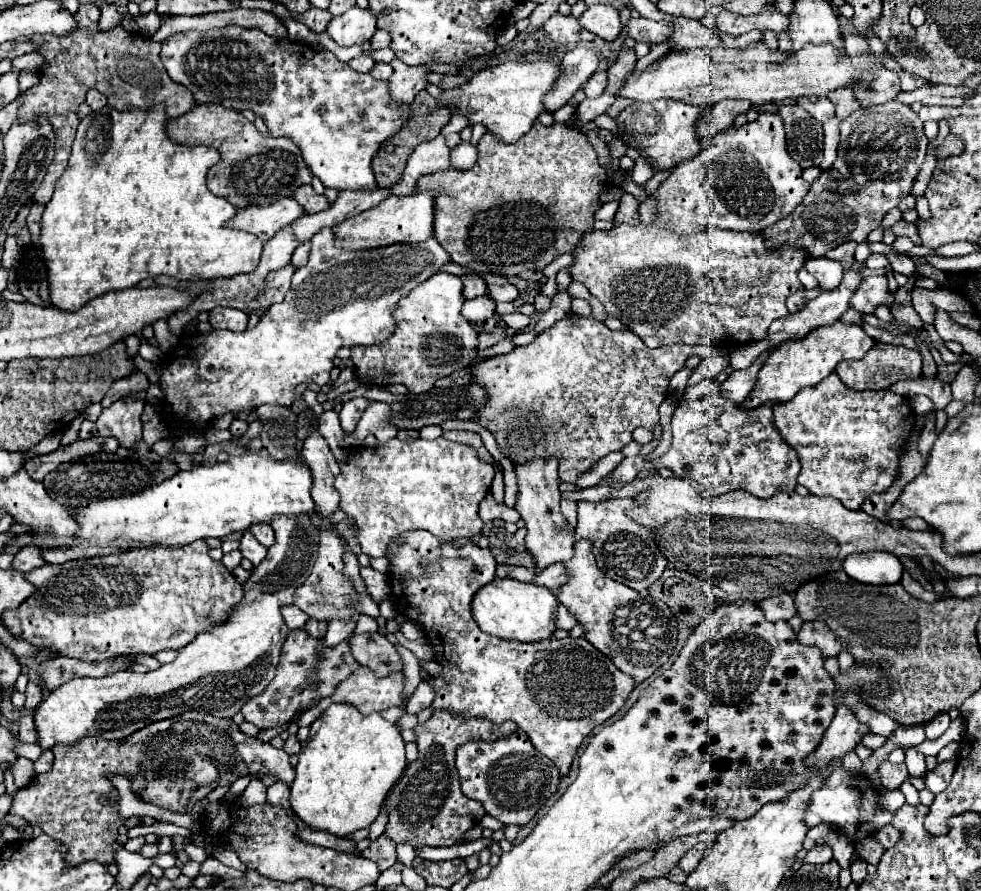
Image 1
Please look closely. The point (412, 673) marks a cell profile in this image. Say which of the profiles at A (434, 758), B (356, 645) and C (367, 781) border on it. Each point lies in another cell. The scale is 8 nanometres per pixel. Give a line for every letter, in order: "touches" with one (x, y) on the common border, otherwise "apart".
A: apart
B: touches (399, 656)
C: apart

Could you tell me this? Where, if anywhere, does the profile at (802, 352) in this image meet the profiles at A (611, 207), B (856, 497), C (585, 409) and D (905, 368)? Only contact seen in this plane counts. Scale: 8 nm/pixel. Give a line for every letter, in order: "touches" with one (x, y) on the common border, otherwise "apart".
A: apart
B: touches (805, 387)
C: apart
D: touches (854, 359)

